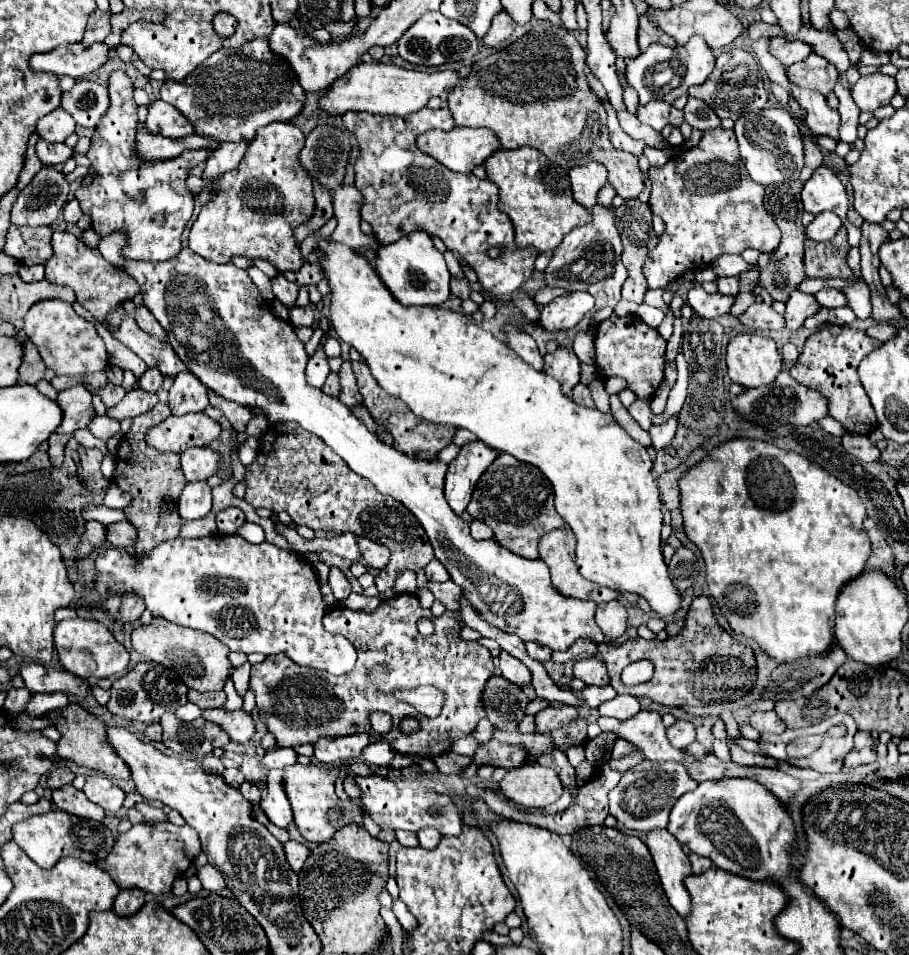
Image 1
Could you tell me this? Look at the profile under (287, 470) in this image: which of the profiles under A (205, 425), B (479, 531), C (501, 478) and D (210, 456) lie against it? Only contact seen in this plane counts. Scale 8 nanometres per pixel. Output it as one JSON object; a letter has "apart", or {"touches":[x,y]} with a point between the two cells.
{"A":"apart","B":"apart","C":"apart","D":"apart"}

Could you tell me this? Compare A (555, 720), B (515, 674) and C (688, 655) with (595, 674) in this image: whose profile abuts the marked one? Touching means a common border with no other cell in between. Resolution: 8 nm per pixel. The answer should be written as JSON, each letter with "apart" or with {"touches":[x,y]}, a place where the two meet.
{"A":"apart","B":"apart","C":{"touches":[607,672]}}

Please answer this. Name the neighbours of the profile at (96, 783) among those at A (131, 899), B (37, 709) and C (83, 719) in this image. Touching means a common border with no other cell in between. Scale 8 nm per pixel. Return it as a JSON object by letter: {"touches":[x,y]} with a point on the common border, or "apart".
{"A":"apart","B":"apart","C":{"touches":[106,774]}}

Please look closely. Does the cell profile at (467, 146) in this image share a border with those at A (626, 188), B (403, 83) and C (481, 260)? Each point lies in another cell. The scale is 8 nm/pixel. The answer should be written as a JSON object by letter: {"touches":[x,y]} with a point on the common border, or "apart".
{"A":{"touches":[483,127]},"B":"apart","C":{"touches":[434,157]}}

